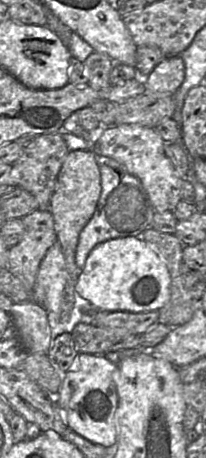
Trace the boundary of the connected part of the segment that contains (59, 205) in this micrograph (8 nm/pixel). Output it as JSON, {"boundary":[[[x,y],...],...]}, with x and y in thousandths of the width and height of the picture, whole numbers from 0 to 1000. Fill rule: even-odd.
{"boundary":[[[335,330],[282,380],[262,421],[248,430],[238,461],[262,476],[277,526],[311,552],[330,611],[306,633],[286,672],[282,705],[320,707],[364,666],[364,620],[388,600],[388,587],[364,574],[369,541],[403,498],[442,478],[490,424],[485,369],[451,330]]]}

